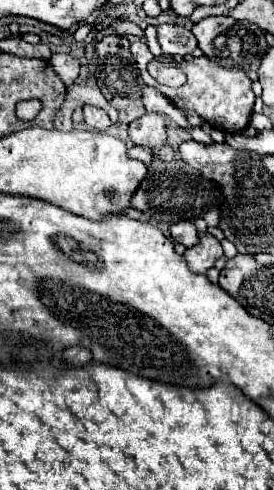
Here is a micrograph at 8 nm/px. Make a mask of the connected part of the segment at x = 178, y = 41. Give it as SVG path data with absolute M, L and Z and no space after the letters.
M162 23L156 29L158 29L158 43L164 55L186 57L196 49L196 37L192 35L190 29L182 25L168 25L168 23Z

